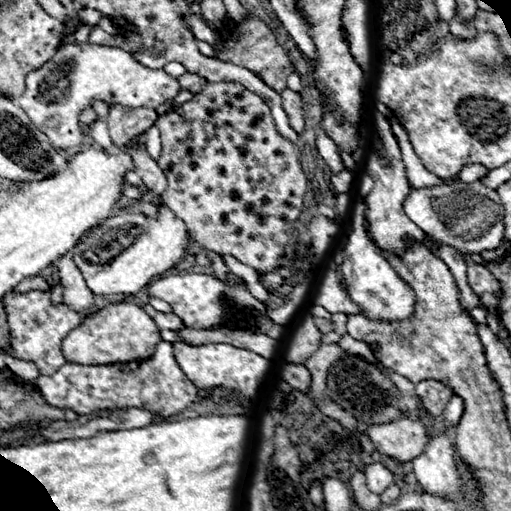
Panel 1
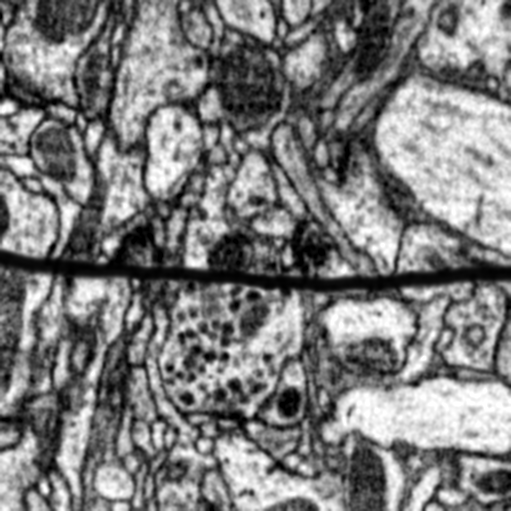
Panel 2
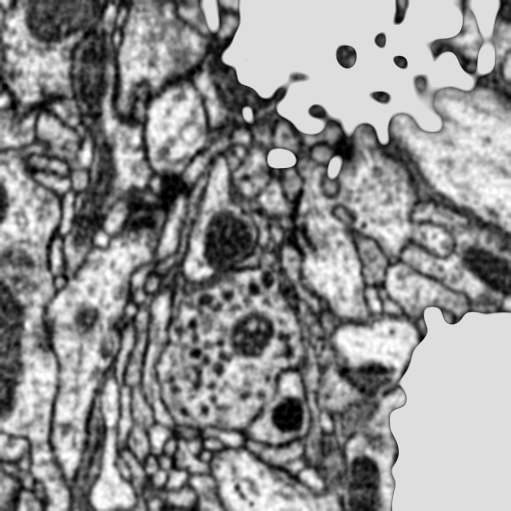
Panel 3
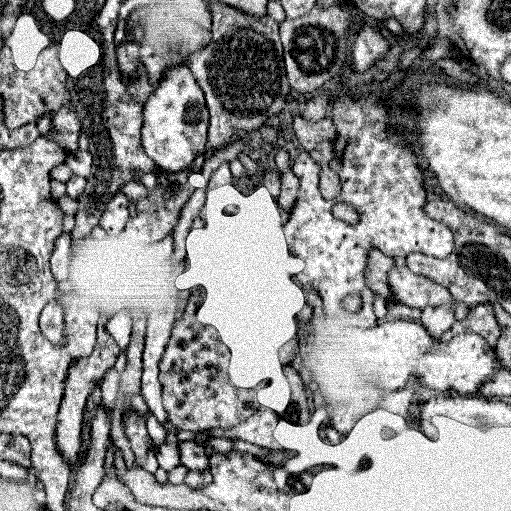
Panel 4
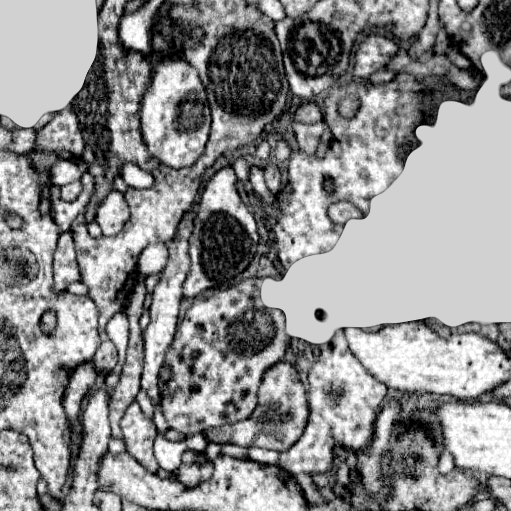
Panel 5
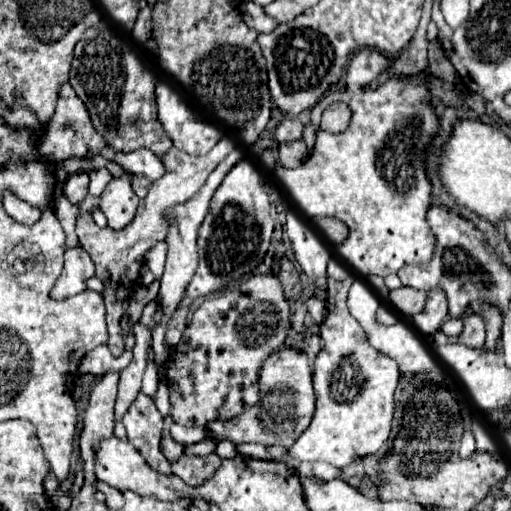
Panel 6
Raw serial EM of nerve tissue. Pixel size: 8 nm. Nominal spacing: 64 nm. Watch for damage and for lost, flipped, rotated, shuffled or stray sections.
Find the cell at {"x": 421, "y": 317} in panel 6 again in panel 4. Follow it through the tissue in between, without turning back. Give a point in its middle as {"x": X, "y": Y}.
{"x": 436, "y": 320}

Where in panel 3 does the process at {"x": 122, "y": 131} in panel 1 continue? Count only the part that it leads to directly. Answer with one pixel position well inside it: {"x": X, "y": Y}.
{"x": 278, "y": 456}

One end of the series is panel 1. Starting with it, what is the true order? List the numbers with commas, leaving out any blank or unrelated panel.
1, 2, 3, 4, 5, 6

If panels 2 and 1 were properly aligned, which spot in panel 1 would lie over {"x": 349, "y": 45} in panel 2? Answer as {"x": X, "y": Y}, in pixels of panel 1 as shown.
{"x": 305, "y": 481}

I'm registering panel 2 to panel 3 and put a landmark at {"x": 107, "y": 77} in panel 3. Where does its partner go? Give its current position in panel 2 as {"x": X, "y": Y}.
{"x": 106, "y": 88}

